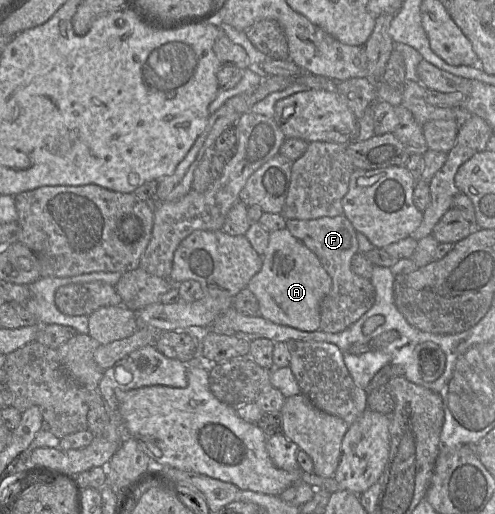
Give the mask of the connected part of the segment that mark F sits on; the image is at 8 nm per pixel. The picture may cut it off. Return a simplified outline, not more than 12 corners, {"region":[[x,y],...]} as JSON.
{"region":[[347,217],[289,219],[332,287],[320,330],[339,333],[375,303],[371,279],[351,268],[359,251]]}

